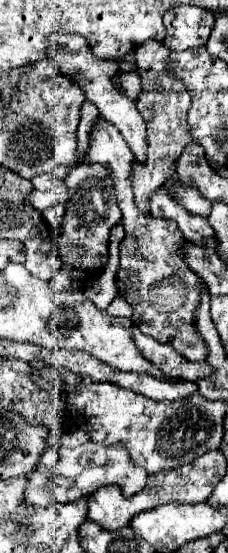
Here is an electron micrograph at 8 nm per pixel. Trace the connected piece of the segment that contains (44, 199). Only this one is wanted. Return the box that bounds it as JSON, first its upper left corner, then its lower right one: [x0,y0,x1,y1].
[28,188,68,212]

